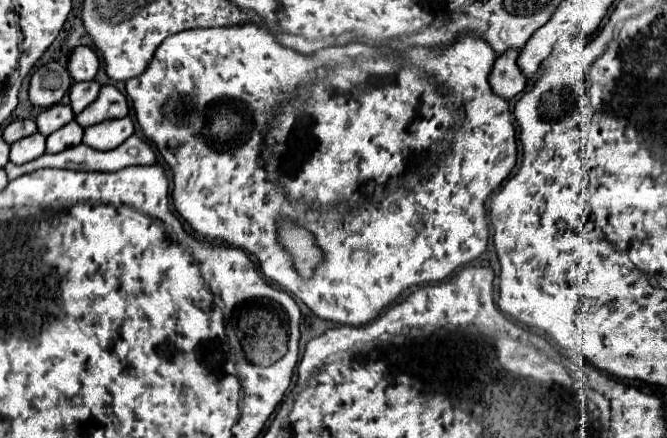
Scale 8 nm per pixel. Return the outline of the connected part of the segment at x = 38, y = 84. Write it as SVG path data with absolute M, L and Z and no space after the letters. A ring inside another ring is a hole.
M57 61L41 65L29 83L29 101L35 107L51 107L63 99L71 87L71 77Z

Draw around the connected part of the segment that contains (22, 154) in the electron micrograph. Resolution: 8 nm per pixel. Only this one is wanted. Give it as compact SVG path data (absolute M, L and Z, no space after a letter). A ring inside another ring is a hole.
M35 133L35 135L29 135L29 137L13 143L9 161L13 161L15 165L23 165L23 163L29 163L29 161L41 157L45 153L45 139L47 139L45 135Z

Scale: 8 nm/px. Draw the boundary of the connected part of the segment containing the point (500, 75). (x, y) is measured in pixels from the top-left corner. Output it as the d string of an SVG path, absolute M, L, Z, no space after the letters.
M507 51L505 55L499 55L489 73L489 85L491 85L493 93L503 99L515 97L525 87L525 77L515 63L517 55L519 55L519 51Z

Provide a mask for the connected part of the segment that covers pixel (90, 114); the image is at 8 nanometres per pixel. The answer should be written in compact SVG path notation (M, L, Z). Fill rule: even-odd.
M105 85L105 87L101 87L95 103L91 103L79 115L75 115L75 121L81 127L91 127L91 125L97 125L107 119L125 117L127 113L129 113L127 99L113 85Z

